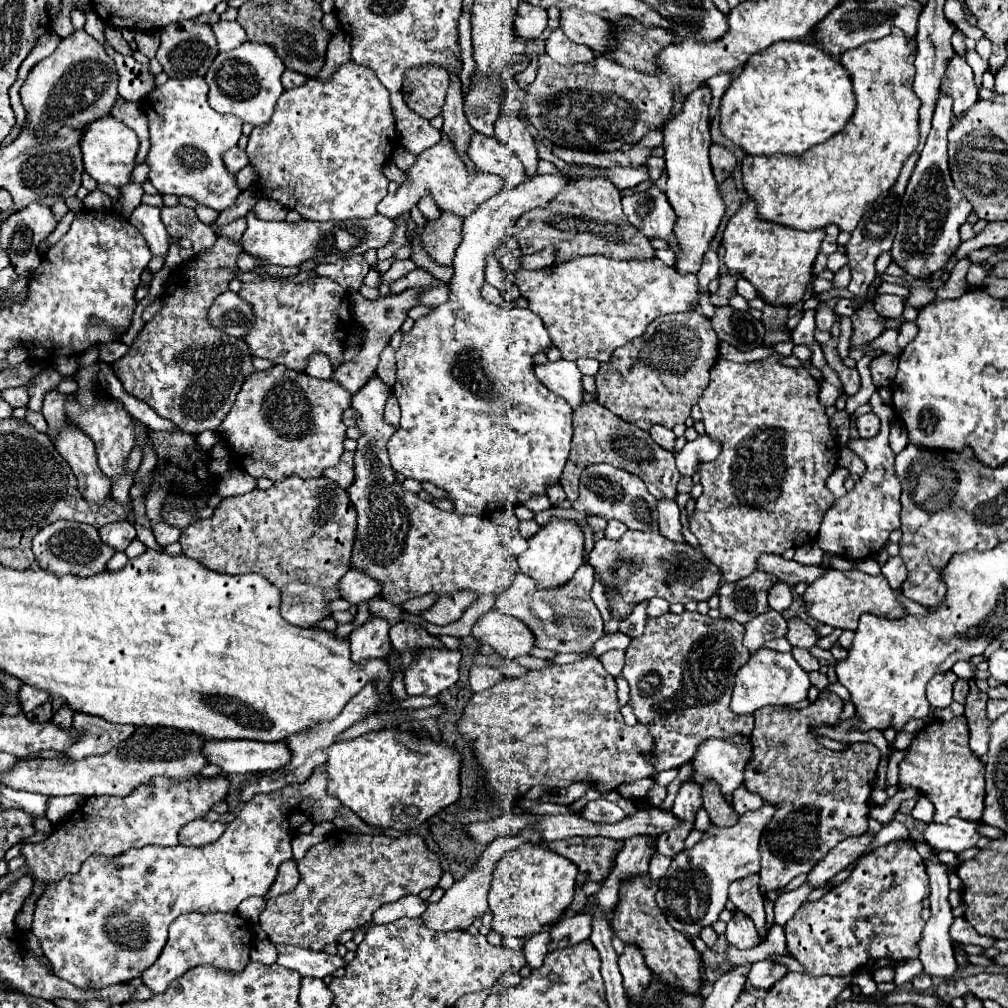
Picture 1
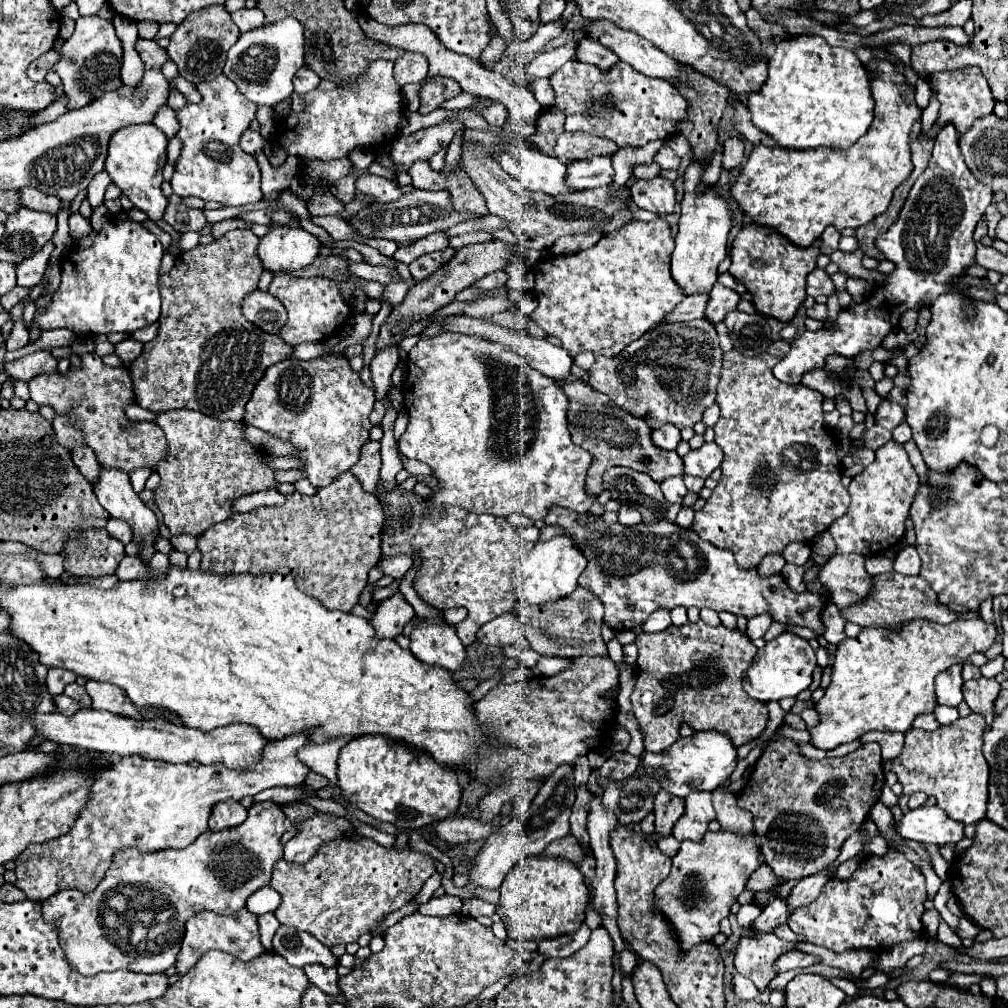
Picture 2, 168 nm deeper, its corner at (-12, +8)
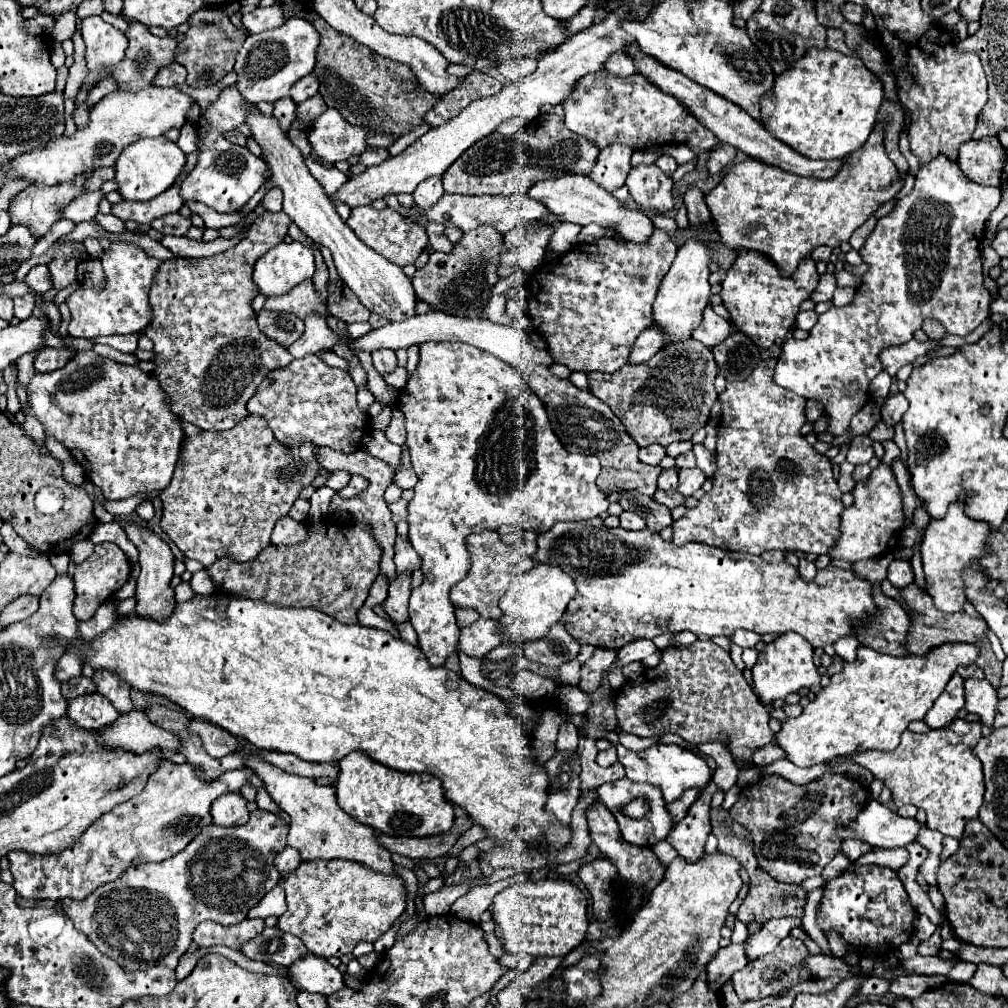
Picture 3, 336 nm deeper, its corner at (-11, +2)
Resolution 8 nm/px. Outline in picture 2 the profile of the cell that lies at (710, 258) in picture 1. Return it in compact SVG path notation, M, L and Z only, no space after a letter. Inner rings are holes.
M694 292L692 296L686 296L676 310L664 318L664 322L684 322L684 320L696 320L704 318L704 308L708 304L708 292Z

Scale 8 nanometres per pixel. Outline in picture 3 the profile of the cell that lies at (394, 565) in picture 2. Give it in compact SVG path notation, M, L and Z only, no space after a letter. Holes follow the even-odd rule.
M397 536L395 540L395 566L397 572L413 572L415 568L419 568L419 554L415 554L413 546L409 544L409 540Z

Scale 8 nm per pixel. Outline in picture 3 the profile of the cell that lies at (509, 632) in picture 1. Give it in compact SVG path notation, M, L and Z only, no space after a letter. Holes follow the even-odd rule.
M479 618L471 626L461 628L457 650L467 656L483 658L489 650L493 650L501 642L503 634L499 634L499 624L489 618Z

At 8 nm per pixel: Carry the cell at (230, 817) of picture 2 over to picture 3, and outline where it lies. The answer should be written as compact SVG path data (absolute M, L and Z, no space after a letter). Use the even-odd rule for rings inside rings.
M227 792L213 802L211 816L219 826L241 826L249 820L247 800L239 792Z

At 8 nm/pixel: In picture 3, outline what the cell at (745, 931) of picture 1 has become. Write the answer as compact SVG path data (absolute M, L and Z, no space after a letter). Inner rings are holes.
M793 936L783 938L779 942L779 946L775 948L775 952L749 962L743 970L733 974L731 982L733 982L733 988L739 996L739 1000L749 1002L749 1000L763 1000L769 996L779 996L783 990L795 986L797 982L811 980L813 974L811 974L811 970L807 970L807 964L805 964L807 956L809 956L809 952L801 940L797 940Z

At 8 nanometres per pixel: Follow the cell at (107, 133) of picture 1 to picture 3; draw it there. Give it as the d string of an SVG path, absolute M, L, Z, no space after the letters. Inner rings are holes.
M165 136L137 140L123 150L123 154L115 164L117 166L115 180L119 184L119 194L127 200L137 200L137 202L151 200L173 186L173 182L183 172L185 162L187 162L187 156L181 152L181 148Z

